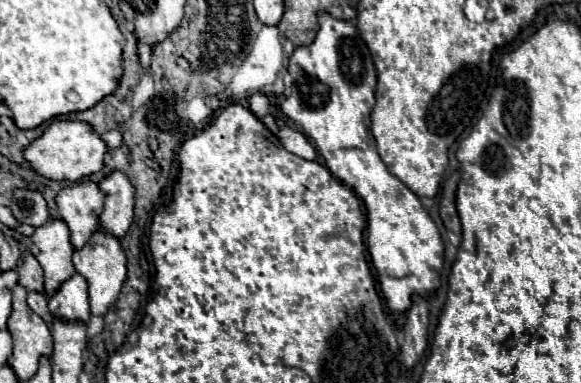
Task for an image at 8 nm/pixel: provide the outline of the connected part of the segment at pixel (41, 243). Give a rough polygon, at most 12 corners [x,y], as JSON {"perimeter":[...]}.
{"perimeter":[[48,221],[20,243],[44,269],[50,297],[74,275],[70,231]]}

